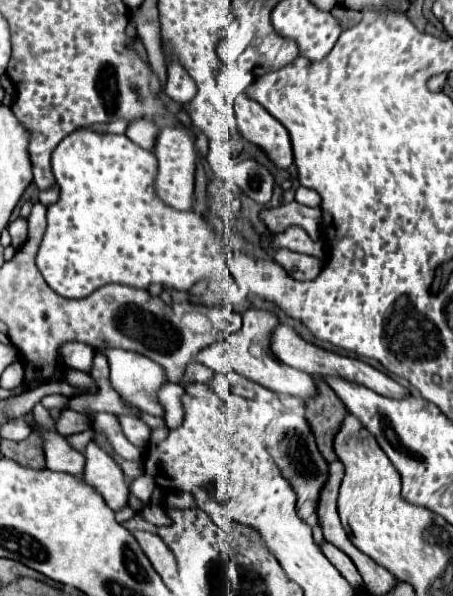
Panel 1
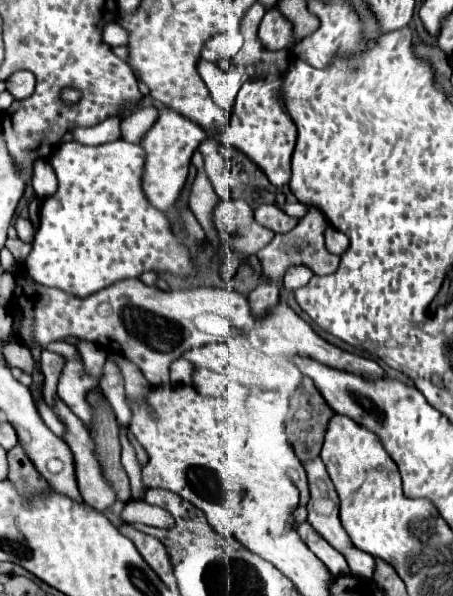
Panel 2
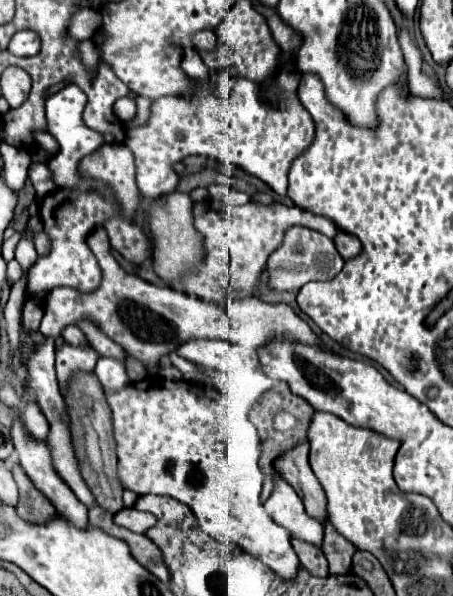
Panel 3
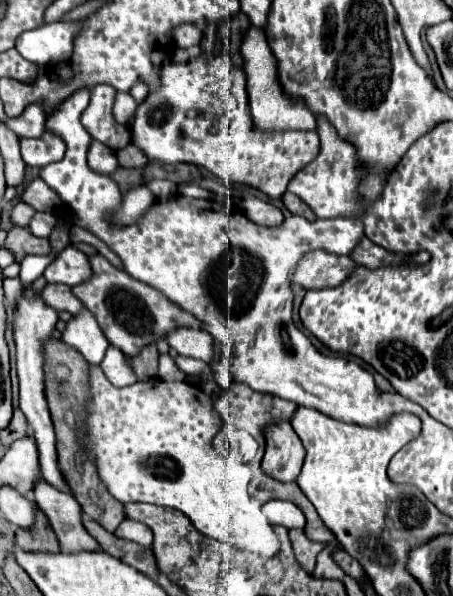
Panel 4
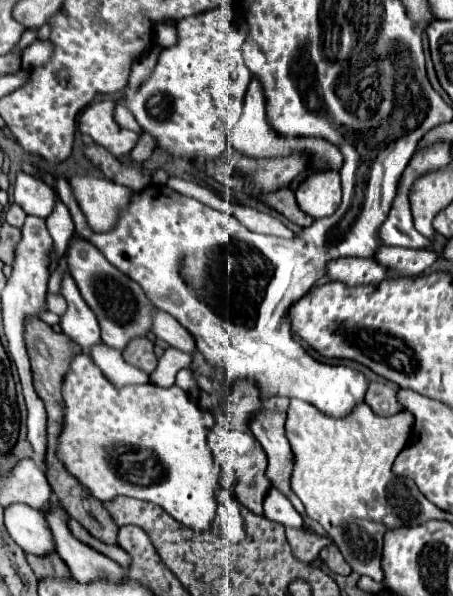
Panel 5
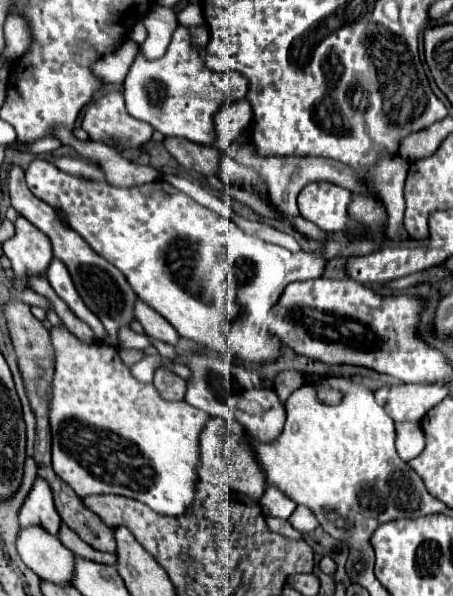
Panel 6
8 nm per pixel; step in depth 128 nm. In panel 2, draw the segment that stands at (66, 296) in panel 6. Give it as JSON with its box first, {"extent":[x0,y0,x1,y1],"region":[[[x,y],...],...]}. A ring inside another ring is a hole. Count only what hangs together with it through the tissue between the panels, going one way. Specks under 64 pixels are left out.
{"extent":[58,358,98,428],"region":[[[70,358],[64,364],[62,376],[58,380],[58,396],[70,406],[70,410],[90,428],[92,426],[92,408],[86,402],[88,388],[96,388],[98,382],[84,370],[82,358]]]}

